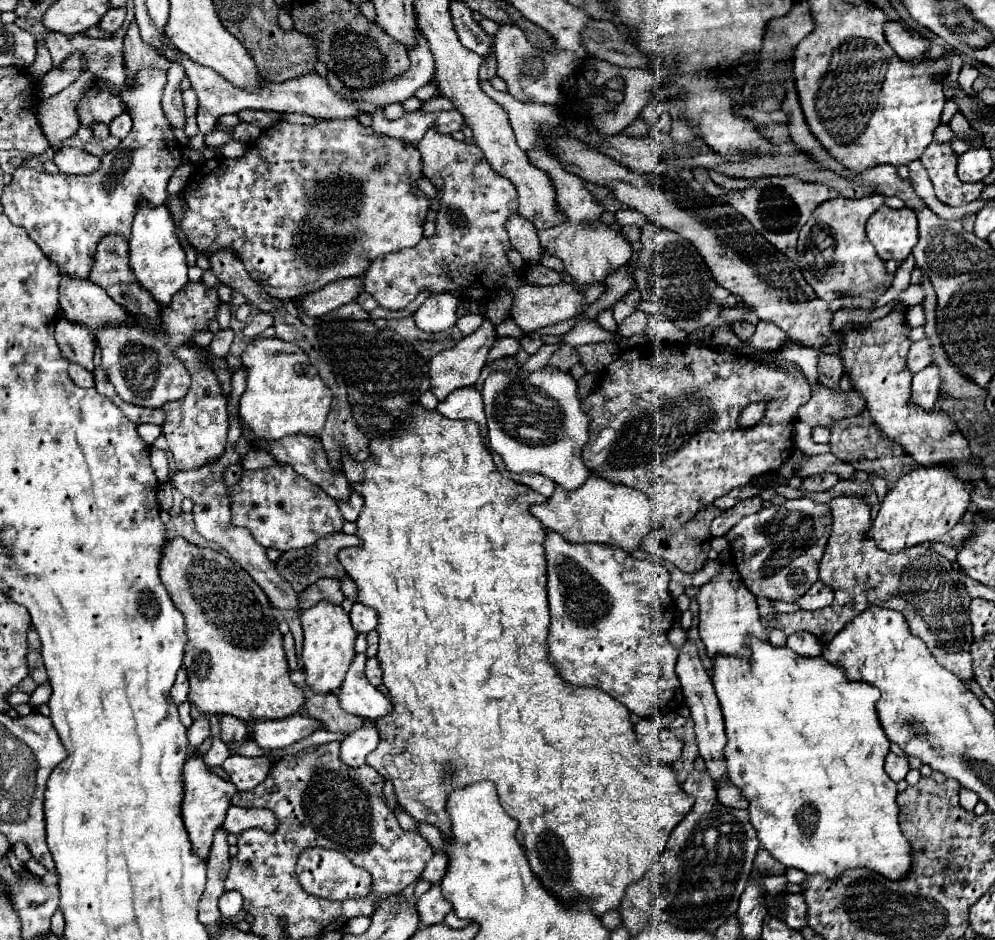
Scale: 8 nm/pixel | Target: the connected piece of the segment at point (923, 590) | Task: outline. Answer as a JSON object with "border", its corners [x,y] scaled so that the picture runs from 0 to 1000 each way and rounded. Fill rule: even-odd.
{"border":[[[870,526],[840,528],[832,534],[836,545],[836,566],[832,572],[832,583],[824,596],[824,617],[836,623],[838,640],[832,647],[818,651],[806,651],[806,660],[800,653],[782,653],[782,668],[790,674],[796,672],[816,672],[826,685],[832,685],[848,664],[862,655],[872,643],[903,649],[911,655],[915,672],[929,681],[937,698],[945,709],[959,715],[965,723],[973,726],[977,717],[977,666],[973,657],[975,634],[963,619],[957,600],[945,591],[937,581],[925,579],[921,583],[911,583],[909,587],[888,587],[880,583],[878,574],[872,572],[874,562],[874,538]]]}

